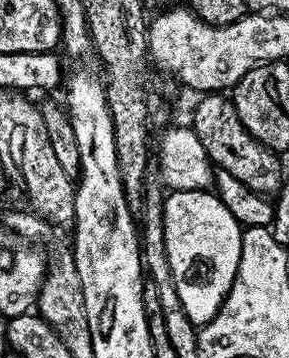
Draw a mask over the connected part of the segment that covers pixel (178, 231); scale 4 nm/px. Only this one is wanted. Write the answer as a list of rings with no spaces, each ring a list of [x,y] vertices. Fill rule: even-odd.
[[[172,191],[164,200],[164,241],[166,257],[170,261],[170,273],[178,301],[182,301],[182,310],[190,321],[203,325],[211,321],[218,313],[222,301],[230,293],[234,277],[238,273],[242,237],[244,232],[240,222],[222,205],[219,195],[206,191]]]

